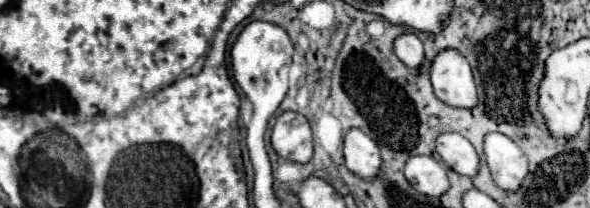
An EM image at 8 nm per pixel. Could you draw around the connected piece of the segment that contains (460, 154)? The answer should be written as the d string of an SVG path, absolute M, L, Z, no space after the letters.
M443 133L437 137L437 153L459 175L475 177L479 173L479 155L459 133Z

